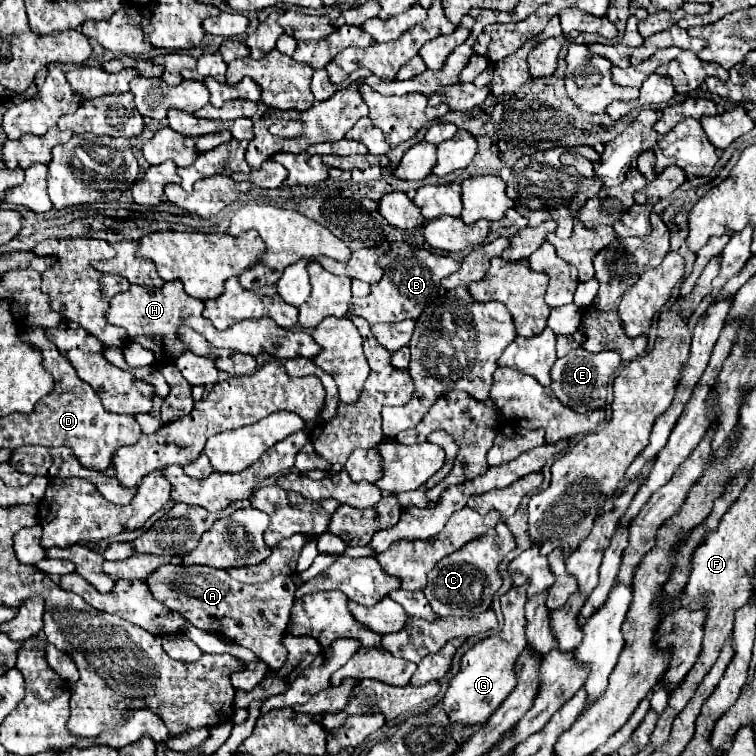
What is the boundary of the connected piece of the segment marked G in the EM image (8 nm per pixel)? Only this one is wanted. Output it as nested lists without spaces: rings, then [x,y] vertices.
[[[526,584],[520,588],[510,588],[500,598],[500,602],[508,602],[508,606],[504,604],[504,610],[506,610],[504,628],[496,636],[488,636],[488,638],[476,642],[468,652],[464,652],[460,656],[458,672],[450,680],[446,696],[438,704],[440,710],[444,710],[448,714],[450,722],[460,722],[466,728],[486,722],[488,716],[492,716],[492,712],[496,712],[496,708],[506,700],[508,692],[512,692],[512,688],[516,686],[514,684],[516,680],[512,680],[512,666],[516,662],[516,656],[520,656],[520,652],[526,648],[526,640],[524,640],[526,588],[528,588]]]

